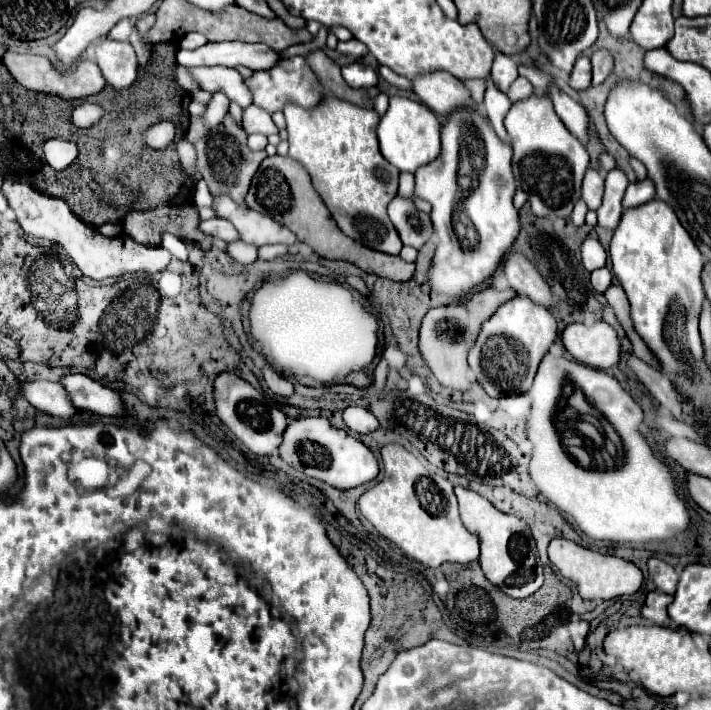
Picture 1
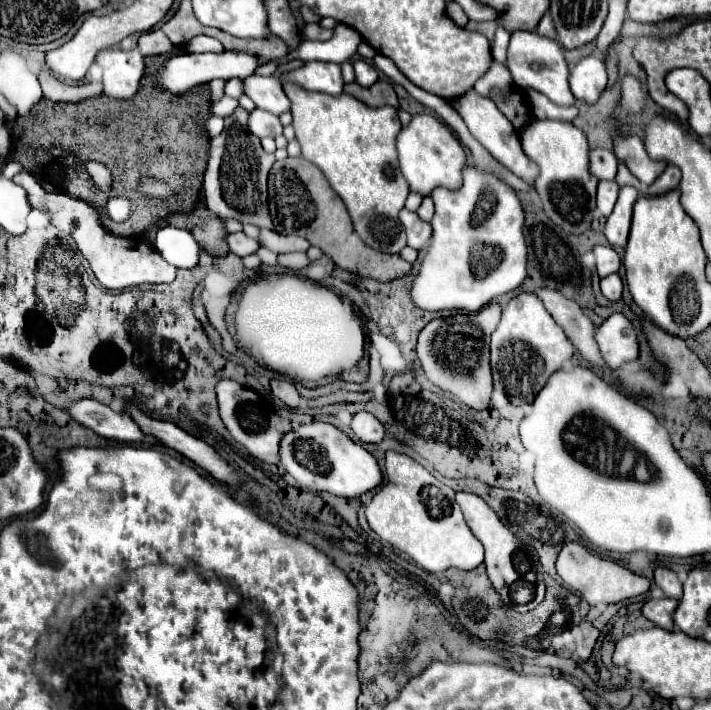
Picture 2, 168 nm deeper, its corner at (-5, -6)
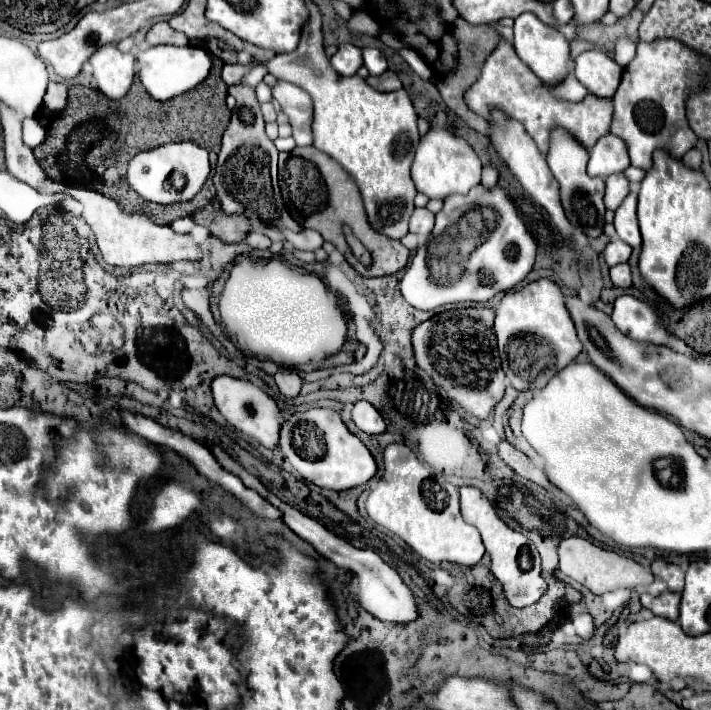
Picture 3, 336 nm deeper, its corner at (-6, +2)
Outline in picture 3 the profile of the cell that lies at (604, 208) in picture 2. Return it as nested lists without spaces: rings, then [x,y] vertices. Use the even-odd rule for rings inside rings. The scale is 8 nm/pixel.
[[[612,174],[606,178],[606,194],[604,194],[604,204],[608,210],[616,210],[622,200],[630,192],[630,182],[626,180],[624,174]]]

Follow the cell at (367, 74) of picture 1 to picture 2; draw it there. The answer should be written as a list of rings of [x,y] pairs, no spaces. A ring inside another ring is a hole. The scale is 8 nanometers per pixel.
[[[357,60],[357,62],[353,62],[353,66],[355,66],[357,84],[361,84],[361,86],[371,86],[379,76],[379,70],[367,60]]]

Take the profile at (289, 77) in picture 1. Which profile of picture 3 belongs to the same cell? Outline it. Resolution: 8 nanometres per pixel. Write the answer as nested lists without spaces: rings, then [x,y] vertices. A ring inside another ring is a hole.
[[[342,44],[336,54],[330,58],[330,66],[340,74],[340,76],[354,76],[356,70],[362,66],[362,54],[360,48],[352,44]]]

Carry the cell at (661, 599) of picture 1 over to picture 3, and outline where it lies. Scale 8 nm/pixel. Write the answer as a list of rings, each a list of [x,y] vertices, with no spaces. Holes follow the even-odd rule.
[[[662,592],[660,596],[642,594],[640,602],[642,602],[644,608],[652,610],[656,616],[662,616],[662,618],[668,618],[668,620],[678,620],[680,594],[674,594],[674,592]]]

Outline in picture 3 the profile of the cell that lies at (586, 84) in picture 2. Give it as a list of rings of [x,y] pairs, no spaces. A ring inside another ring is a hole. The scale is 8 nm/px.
[[[588,50],[576,58],[574,76],[598,98],[610,98],[622,76],[622,68],[602,50]]]

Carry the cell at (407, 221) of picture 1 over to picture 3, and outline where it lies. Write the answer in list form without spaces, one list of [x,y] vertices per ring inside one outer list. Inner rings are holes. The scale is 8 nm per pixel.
[[[414,208],[410,218],[410,232],[414,234],[430,234],[434,228],[434,214],[426,208]]]

